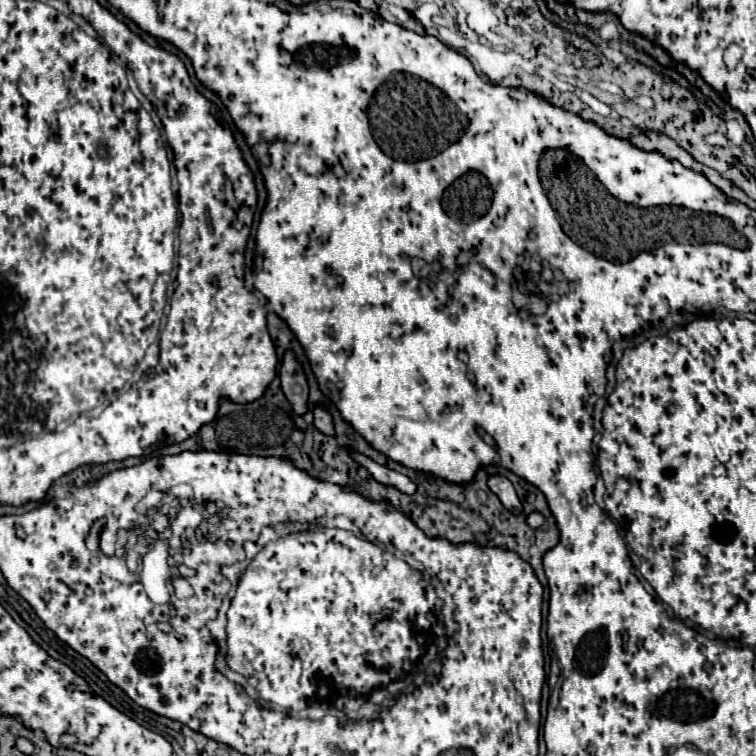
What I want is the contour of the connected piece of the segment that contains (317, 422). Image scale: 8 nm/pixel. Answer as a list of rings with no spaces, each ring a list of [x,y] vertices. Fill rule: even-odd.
[[[316,404],[312,412],[314,412],[314,426],[324,434],[334,434],[334,424],[332,424],[330,412],[322,404]]]

